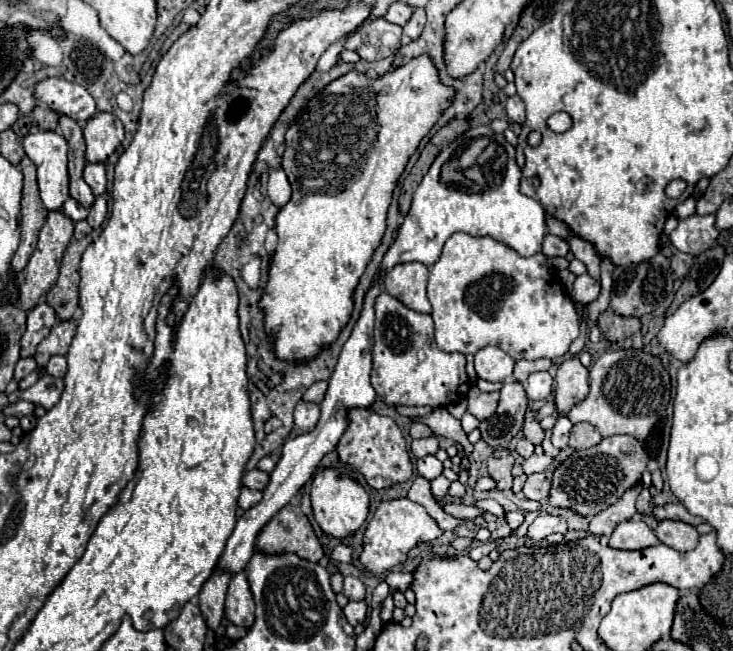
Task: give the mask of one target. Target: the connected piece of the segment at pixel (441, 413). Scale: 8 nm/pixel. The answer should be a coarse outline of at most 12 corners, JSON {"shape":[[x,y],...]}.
{"shape":[[438,407],[412,421],[428,425],[436,436],[450,438],[464,447],[466,457],[472,445],[460,420]]}

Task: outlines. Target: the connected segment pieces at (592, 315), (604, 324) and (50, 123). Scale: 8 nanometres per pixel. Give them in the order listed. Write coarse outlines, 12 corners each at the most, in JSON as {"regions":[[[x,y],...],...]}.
{"regions":[[[610,295],[600,297],[588,305],[588,319],[596,317],[610,305]],[[610,309],[598,317],[598,327],[610,343],[640,329],[640,319],[618,317]],[[44,105],[32,111],[34,125],[54,131],[58,127],[58,113]]]}

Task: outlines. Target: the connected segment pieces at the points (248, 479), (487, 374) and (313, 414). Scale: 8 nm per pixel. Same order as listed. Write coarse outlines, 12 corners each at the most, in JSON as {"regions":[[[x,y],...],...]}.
{"regions":[[[252,469],[242,477],[248,489],[264,489],[268,473]],[[498,347],[476,353],[480,379],[506,381],[514,359]],[[300,401],[294,409],[294,423],[304,433],[320,419],[316,403]]]}

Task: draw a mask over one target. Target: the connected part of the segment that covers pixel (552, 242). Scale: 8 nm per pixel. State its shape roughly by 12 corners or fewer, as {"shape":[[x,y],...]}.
{"shape":[[546,235],[542,255],[566,257],[568,243],[560,237]]}

